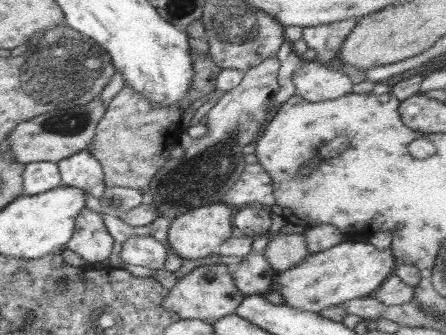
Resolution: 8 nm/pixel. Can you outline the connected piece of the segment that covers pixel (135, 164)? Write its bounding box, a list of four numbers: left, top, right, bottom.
[87,50,221,194]

